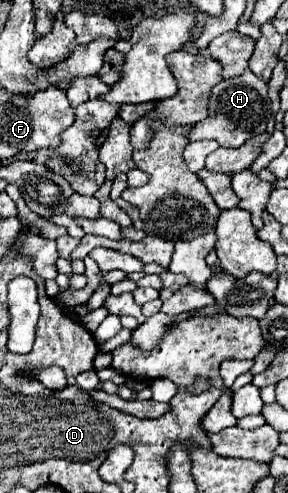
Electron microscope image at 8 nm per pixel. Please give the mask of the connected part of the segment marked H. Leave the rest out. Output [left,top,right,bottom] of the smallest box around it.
[188,70,272,148]

